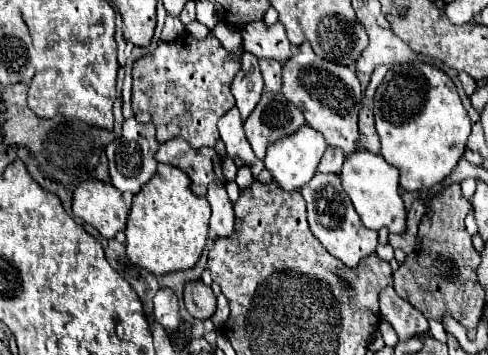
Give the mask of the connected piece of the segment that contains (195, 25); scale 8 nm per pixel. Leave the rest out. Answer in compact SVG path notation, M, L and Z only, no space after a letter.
M197 20L192 21L185 26L186 31L197 39L205 39L210 34L210 31L204 25L201 25Z

